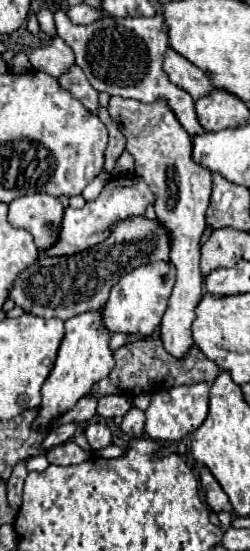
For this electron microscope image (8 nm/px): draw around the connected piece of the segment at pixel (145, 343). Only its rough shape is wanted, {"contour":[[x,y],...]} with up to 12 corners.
{"contour":[[158,337],[114,353],[94,397],[214,383],[218,367],[192,347],[174,359]]}

